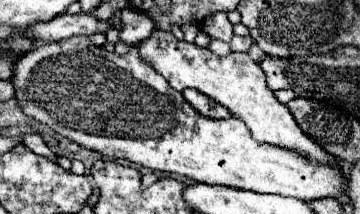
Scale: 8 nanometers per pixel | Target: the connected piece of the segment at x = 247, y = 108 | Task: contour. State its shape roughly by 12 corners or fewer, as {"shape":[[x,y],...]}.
{"shape":[[155,30],[141,60],[171,88],[207,94],[257,142],[343,164],[301,132],[249,54]]}

